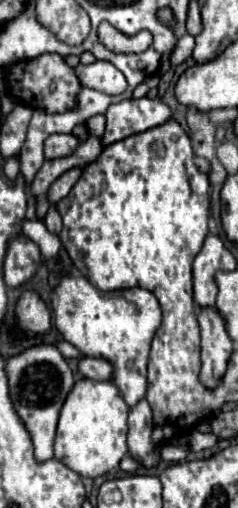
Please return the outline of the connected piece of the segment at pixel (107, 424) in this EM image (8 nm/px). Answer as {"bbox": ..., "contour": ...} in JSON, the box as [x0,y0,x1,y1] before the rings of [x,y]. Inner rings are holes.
{"bbox":[54,379,128,477],"contour":[[[80,379],[74,383],[70,395],[64,401],[56,441],[54,457],[82,477],[100,477],[118,467],[126,455],[126,433],[128,433],[128,411],[120,389],[112,381]]]}

